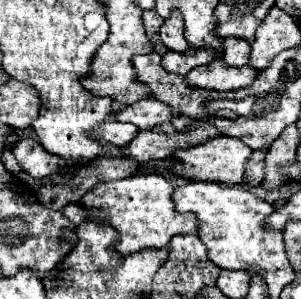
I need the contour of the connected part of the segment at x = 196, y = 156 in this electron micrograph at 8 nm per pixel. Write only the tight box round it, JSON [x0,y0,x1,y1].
[168,136,254,186]

